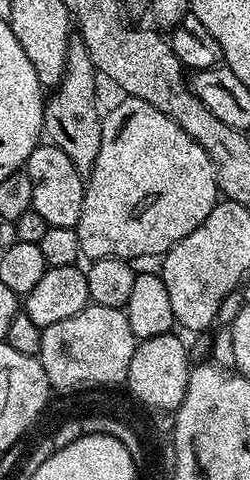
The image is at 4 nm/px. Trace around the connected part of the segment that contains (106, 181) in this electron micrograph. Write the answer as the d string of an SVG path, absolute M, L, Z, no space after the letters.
M126 96L120 97L120 99L120 102L108 114L106 111L102 115L101 148L97 152L97 160L93 164L91 173L85 178L81 220L73 227L79 237L79 253L87 260L97 258L136 260L135 258L147 258L150 254L162 256L168 250L172 250L178 242L185 240L185 236L189 236L189 232L193 232L193 228L197 228L203 223L205 216L209 216L209 212L220 197L219 185L215 182L215 169L205 152L205 148L201 148L201 144L197 140L193 140L193 136L189 136L189 132L185 132L185 128L181 128L173 120L169 120L169 116L165 116L165 112L157 112L157 108L153 108L153 104L149 104L145 100Z

